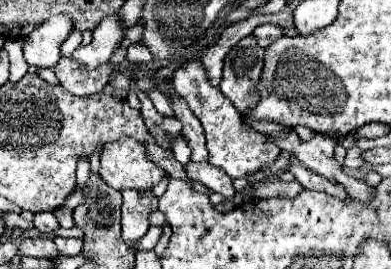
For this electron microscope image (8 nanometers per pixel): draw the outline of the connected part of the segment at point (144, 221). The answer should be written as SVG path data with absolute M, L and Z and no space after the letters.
M123 191L121 239L135 247L149 229L149 213L157 209L157 197L151 191Z

